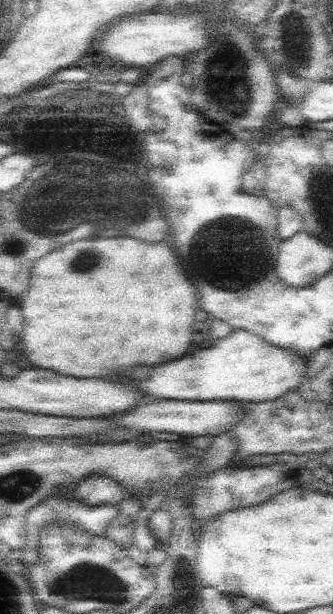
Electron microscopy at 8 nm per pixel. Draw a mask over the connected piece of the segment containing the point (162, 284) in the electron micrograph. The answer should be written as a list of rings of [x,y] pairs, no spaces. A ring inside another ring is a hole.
[[[100,238],[100,240],[78,240],[72,244],[66,244],[64,248],[57,248],[49,252],[44,258],[38,260],[34,265],[31,274],[31,283],[26,296],[23,296],[22,304],[18,303],[22,308],[24,319],[24,328],[22,334],[17,337],[17,342],[21,344],[18,355],[22,360],[26,360],[24,364],[30,364],[31,367],[46,369],[46,371],[55,371],[64,376],[72,376],[76,379],[94,379],[104,378],[108,373],[114,371],[124,371],[124,373],[140,367],[144,364],[146,367],[154,367],[163,363],[174,361],[185,356],[188,347],[192,342],[192,324],[194,324],[194,312],[202,309],[201,295],[196,290],[196,286],[186,278],[184,270],[178,264],[178,256],[174,254],[172,246],[162,240],[158,244],[148,244],[142,240],[134,240],[134,238]]]

